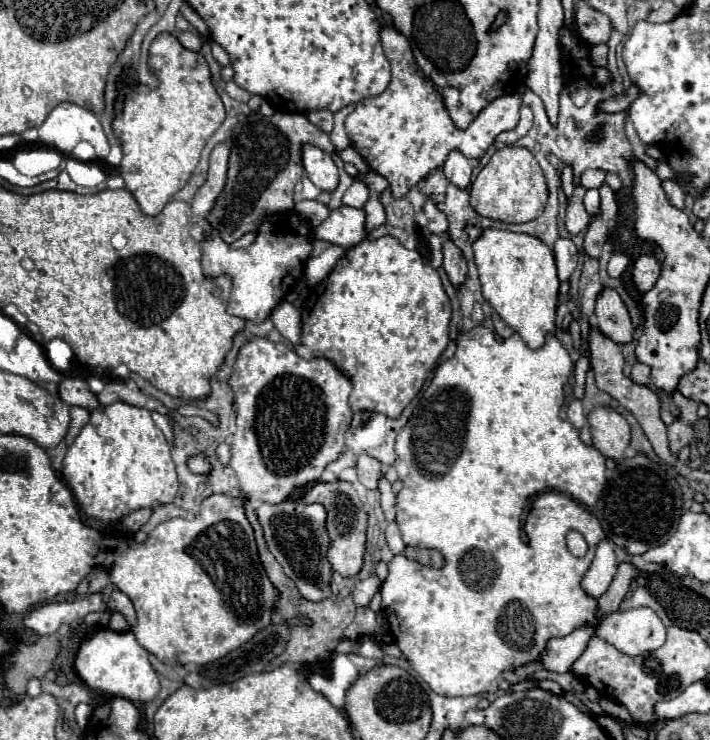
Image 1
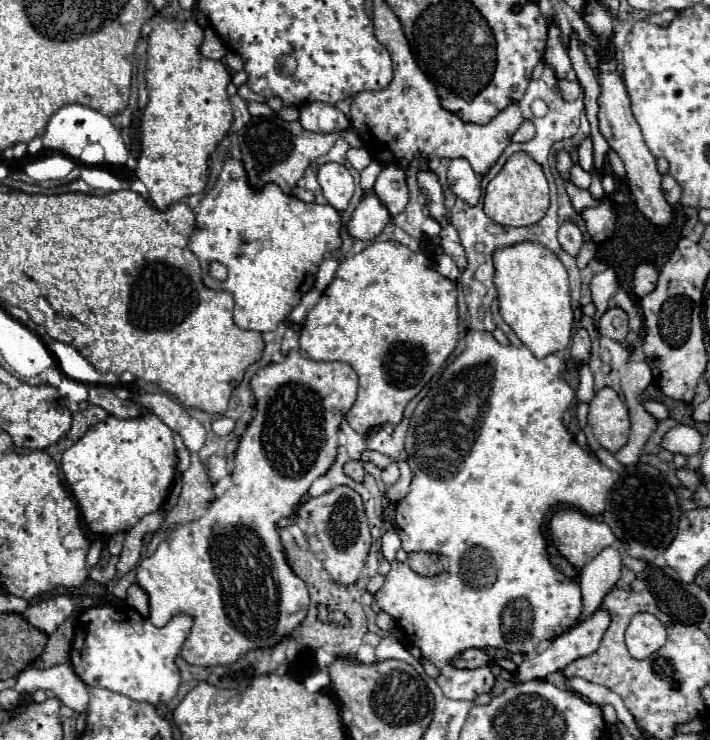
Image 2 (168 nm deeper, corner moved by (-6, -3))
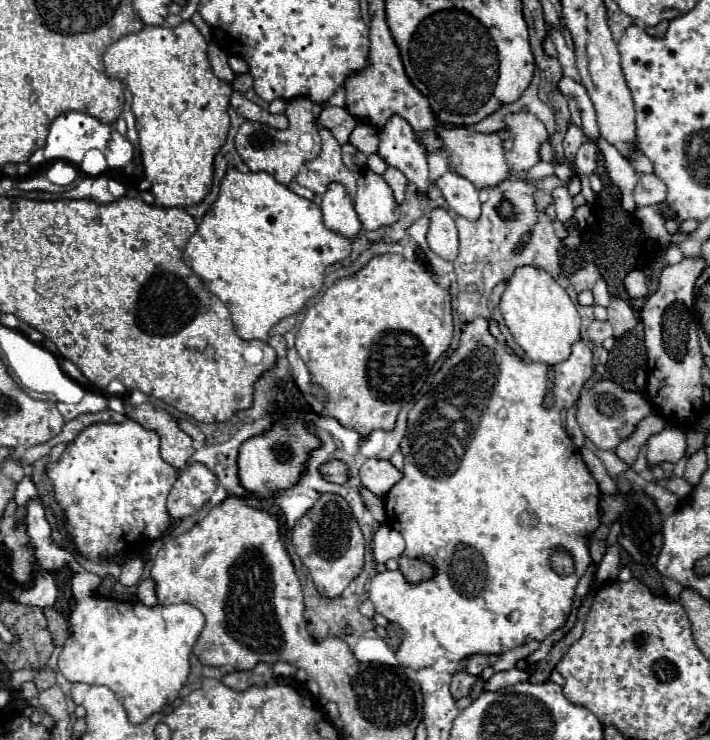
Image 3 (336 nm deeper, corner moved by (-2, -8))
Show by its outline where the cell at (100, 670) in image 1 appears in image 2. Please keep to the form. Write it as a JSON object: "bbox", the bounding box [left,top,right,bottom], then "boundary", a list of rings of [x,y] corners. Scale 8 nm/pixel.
{"bbox":[71,605,191,705],"boundary":[[[99,605],[77,617],[77,633],[71,649],[71,665],[77,677],[89,687],[103,687],[135,701],[151,705],[169,703],[179,687],[179,669],[175,659],[191,629],[191,617],[173,617],[163,629],[141,617],[127,605]]]}

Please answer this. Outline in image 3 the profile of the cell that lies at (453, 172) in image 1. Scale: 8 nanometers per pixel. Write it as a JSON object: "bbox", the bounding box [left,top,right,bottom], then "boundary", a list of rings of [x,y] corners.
{"bbox":[435,172,481,220],"boundary":[[[447,172],[441,178],[437,178],[435,184],[441,188],[449,208],[457,216],[463,216],[467,220],[479,218],[479,214],[481,214],[479,190],[467,178],[459,176],[455,172]]]}

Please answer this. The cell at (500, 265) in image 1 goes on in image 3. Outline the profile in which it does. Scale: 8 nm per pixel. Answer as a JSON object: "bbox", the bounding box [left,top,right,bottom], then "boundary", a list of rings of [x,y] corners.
{"bbox":[499,266,581,366],"boundary":[[[535,266],[517,268],[507,282],[499,308],[515,342],[533,362],[555,366],[571,356],[571,346],[579,340],[581,318],[569,294],[545,270]]]}

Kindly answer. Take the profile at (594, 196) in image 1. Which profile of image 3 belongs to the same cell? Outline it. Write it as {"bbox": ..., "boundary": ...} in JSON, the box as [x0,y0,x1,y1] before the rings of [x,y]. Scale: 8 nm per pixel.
{"bbox":[573,142,597,176],"boundary":[[[583,142],[581,148],[579,148],[577,154],[575,154],[573,164],[575,164],[575,168],[577,168],[579,172],[583,172],[585,176],[593,174],[593,170],[595,170],[595,152],[597,152],[597,146],[595,146],[593,142]]]}

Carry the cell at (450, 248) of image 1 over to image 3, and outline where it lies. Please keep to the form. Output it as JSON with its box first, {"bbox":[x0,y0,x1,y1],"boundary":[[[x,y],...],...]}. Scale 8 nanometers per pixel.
{"bbox":[427,208,457,262],"boundary":[[[433,208],[429,216],[429,230],[427,230],[429,248],[447,262],[457,258],[457,226],[455,218],[449,214],[447,208]]]}

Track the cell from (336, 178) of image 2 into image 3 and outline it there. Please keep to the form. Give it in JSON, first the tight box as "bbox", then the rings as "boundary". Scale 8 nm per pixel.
{"bbox":[321,184,363,240],"boundary":[[[329,184],[329,190],[323,194],[321,210],[325,226],[329,230],[335,230],[337,234],[343,234],[349,240],[357,238],[363,230],[361,220],[353,208],[353,200],[341,184]]]}

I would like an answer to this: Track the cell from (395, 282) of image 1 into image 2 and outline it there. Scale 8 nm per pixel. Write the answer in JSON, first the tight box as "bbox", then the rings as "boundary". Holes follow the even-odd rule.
{"bbox":[301,241,457,433],"boundary":[[[397,241],[371,243],[365,251],[345,259],[333,283],[325,289],[319,303],[309,311],[301,329],[301,351],[315,361],[347,361],[359,375],[359,395],[347,413],[347,423],[357,433],[383,423],[399,423],[405,405],[429,383],[457,345],[457,287],[429,267],[423,253],[413,253]],[[399,347],[411,347],[411,357],[389,357]]]}

